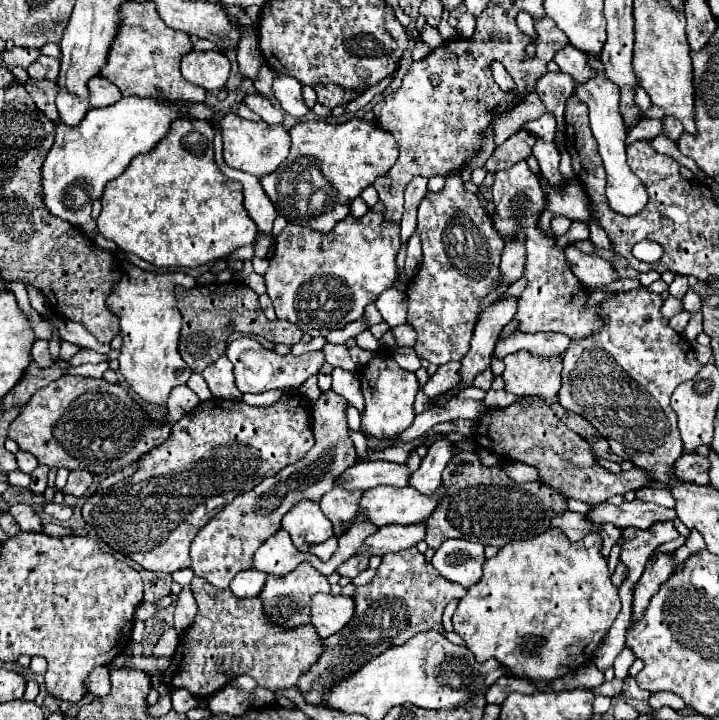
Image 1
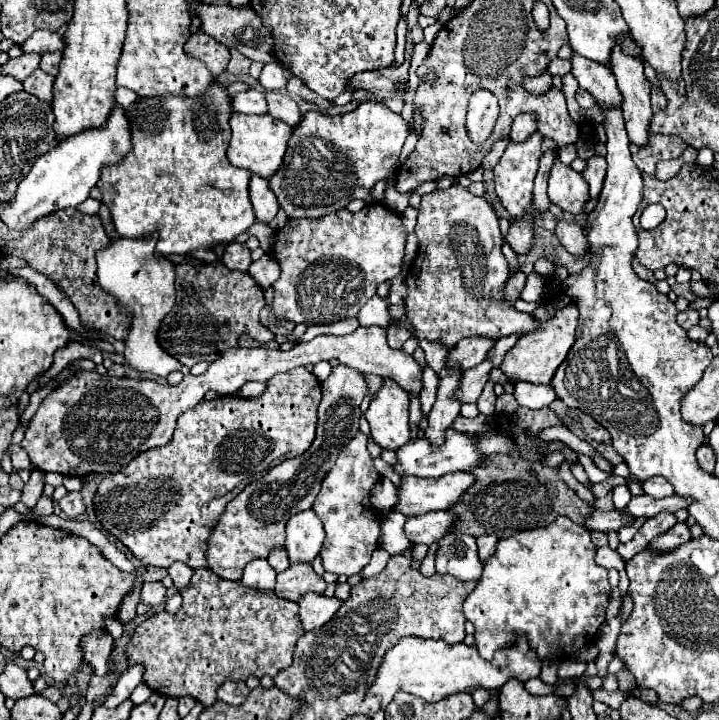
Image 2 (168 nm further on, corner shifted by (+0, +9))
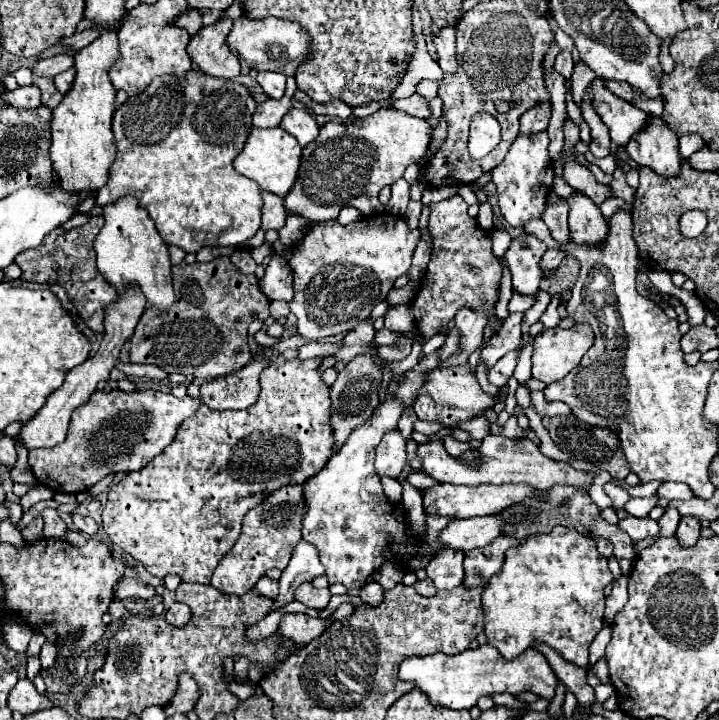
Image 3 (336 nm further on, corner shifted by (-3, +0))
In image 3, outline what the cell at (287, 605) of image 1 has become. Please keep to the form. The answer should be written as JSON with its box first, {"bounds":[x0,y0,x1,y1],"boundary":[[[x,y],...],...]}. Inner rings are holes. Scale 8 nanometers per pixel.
{"bounds":[294,582,330,608],"boundary":[[[304,582],[302,586],[296,588],[294,592],[294,600],[310,606],[310,608],[326,608],[330,602],[330,590],[318,590],[312,586],[312,582]]]}

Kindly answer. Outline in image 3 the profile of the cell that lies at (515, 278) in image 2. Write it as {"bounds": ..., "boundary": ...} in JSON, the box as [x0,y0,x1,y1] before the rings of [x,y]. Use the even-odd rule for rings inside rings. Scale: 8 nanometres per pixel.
{"bounds":[504,234,548,294],"boundary":[[[524,234],[516,240],[512,240],[504,258],[508,260],[508,266],[512,270],[512,286],[516,292],[520,292],[520,294],[538,292],[538,284],[542,278],[538,262],[540,262],[544,250],[548,250],[548,248],[532,234]]]}

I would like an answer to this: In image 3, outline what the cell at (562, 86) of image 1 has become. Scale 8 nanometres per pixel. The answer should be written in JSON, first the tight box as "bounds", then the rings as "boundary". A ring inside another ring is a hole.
{"bounds":[554,52,574,80],"boundary":[[[560,52],[560,54],[556,56],[556,66],[554,66],[554,70],[556,70],[560,76],[564,76],[566,80],[570,80],[570,76],[572,76],[572,72],[574,72],[574,62],[572,62],[570,52]]]}

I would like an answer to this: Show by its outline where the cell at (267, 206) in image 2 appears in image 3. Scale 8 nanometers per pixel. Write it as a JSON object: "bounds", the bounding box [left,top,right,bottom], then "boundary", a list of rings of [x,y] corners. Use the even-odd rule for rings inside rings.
{"bounds":[262,192,286,230],"boundary":[[[262,192],[262,230],[280,230],[286,222],[286,210],[282,204],[282,198],[272,192]]]}

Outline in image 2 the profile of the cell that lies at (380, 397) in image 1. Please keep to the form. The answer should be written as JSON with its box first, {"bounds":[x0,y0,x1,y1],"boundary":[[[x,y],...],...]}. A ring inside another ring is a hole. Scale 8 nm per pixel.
{"bounds":[365,379,409,451],"boundary":[[[385,379],[383,387],[377,391],[365,419],[371,427],[371,439],[389,451],[401,449],[409,435],[409,393],[401,389],[395,381]]]}

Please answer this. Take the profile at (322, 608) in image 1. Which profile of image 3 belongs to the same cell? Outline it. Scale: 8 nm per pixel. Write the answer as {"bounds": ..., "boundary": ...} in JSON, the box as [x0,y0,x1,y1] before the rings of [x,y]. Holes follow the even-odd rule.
{"bounds":[280,614,330,644],"boundary":[[[286,614],[280,622],[280,634],[284,638],[294,638],[298,644],[308,644],[318,638],[328,626],[330,618],[310,618],[306,614]]]}

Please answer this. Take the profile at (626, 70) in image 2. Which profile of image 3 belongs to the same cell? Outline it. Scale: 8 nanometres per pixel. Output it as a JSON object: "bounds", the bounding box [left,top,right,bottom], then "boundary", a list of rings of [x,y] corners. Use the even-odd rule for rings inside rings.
{"bounds":[626,114,680,176],"boundary":[[[648,114],[644,130],[638,130],[626,144],[632,160],[640,166],[648,166],[658,174],[676,176],[680,170],[678,138],[668,130],[662,118]]]}

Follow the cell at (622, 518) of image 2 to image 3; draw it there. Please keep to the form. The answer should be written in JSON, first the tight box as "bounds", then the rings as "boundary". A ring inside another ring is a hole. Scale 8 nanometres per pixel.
{"bounds":[618,516,660,542],"boundary":[[[628,516],[624,520],[618,520],[618,528],[624,530],[634,542],[644,540],[644,538],[652,538],[660,530],[660,526],[658,526],[656,520],[650,520],[650,518],[634,518],[634,516]]]}

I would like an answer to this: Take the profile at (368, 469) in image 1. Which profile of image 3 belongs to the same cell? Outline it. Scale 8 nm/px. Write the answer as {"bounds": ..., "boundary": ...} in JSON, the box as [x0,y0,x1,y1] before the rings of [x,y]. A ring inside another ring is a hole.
{"bounds":[416,434,592,490],"boundary":[[[488,434],[482,444],[476,448],[478,462],[466,464],[460,458],[454,458],[446,452],[442,438],[434,438],[426,444],[420,444],[416,454],[422,460],[422,472],[436,482],[450,482],[450,484],[528,484],[536,490],[548,490],[560,482],[576,486],[576,488],[590,488],[592,476],[580,470],[574,470],[570,464],[556,462],[546,458],[532,440],[510,440],[506,436]]]}

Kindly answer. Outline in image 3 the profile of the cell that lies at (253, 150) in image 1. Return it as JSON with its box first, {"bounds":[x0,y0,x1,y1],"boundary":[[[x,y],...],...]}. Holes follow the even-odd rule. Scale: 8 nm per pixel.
{"bounds":[234,126,302,196],"boundary":[[[278,126],[266,128],[266,130],[252,128],[242,152],[234,158],[234,168],[238,174],[258,182],[258,186],[262,190],[284,196],[292,188],[292,182],[296,180],[296,172],[298,172],[298,164],[300,164],[300,152],[302,152],[302,146],[286,130],[282,130]]]}

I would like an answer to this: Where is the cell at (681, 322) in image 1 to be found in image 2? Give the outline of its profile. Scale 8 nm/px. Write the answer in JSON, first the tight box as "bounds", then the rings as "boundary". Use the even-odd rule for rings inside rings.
{"bounds":[677,309,701,331],"boundary":[[[685,309],[683,313],[679,313],[679,315],[677,315],[677,323],[679,323],[685,331],[687,331],[687,329],[691,329],[693,325],[697,325],[697,323],[699,323],[699,319],[701,319],[701,317],[699,317],[699,313],[697,313],[695,309]]]}

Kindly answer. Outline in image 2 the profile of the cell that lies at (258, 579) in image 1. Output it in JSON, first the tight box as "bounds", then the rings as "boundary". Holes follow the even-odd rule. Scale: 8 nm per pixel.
{"bounds":[241,559,277,591],"boundary":[[[259,559],[259,561],[251,561],[245,567],[243,577],[241,577],[241,583],[247,585],[247,587],[253,587],[253,589],[267,591],[267,589],[273,589],[275,575],[277,573],[273,571],[273,567],[265,559]]]}

